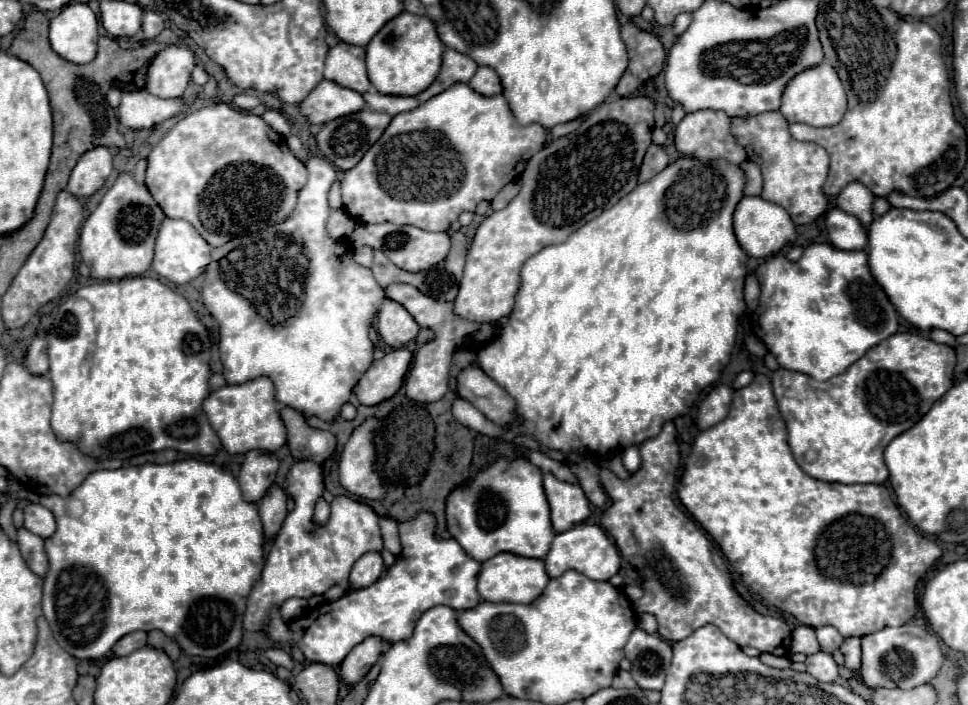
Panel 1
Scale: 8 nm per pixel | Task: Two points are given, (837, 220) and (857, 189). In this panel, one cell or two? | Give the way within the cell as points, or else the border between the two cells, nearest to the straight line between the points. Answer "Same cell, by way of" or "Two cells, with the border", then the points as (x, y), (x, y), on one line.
Two cells, with the border (836, 206), (845, 211), (845, 213), (857, 217), (867, 229)

